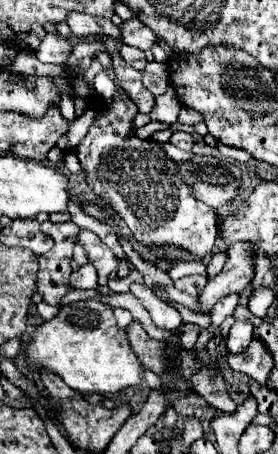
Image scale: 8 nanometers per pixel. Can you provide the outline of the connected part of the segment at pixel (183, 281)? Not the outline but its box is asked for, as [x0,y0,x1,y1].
[175,276,207,296]

